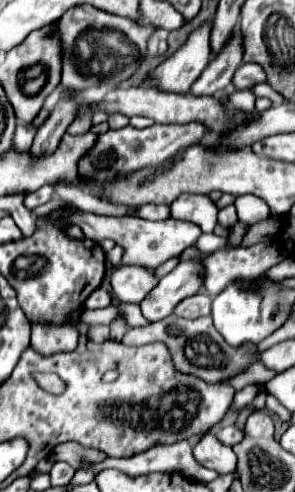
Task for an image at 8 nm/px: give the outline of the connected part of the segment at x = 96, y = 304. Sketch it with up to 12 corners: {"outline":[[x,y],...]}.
{"outline":[[96,290],[84,302],[87,309],[110,306],[110,295],[96,297]]}

